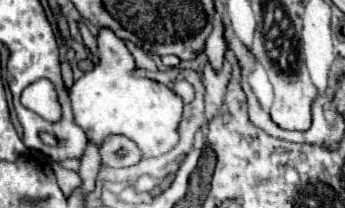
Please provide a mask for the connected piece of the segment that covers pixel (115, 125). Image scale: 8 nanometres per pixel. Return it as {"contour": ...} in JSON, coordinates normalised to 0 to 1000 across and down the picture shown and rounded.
{"contour":[[[287,139],[287,303],[270,341],[246,351],[206,418],[206,505],[217,591],[252,639],[264,678],[281,697],[322,639],[368,649],[397,688],[414,755],[455,755],[484,736],[519,678],[519,582],[530,486],[472,399],[391,370],[380,341],[391,332],[391,293],[362,226],[362,207],[322,149]]]}

